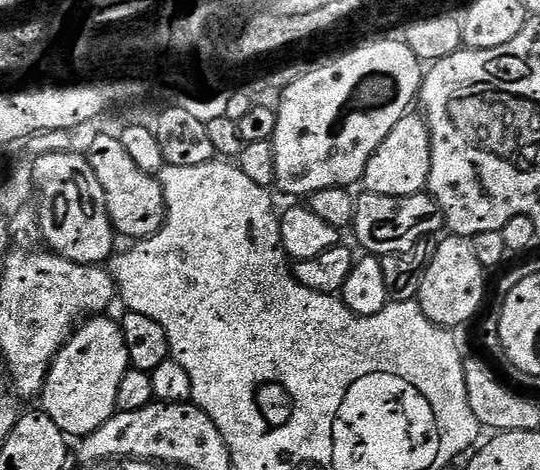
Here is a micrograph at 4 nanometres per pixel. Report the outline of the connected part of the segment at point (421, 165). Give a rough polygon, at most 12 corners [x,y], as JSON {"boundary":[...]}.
{"boundary":[[408,113],[372,153],[369,194],[408,197],[430,182],[430,126]]}

